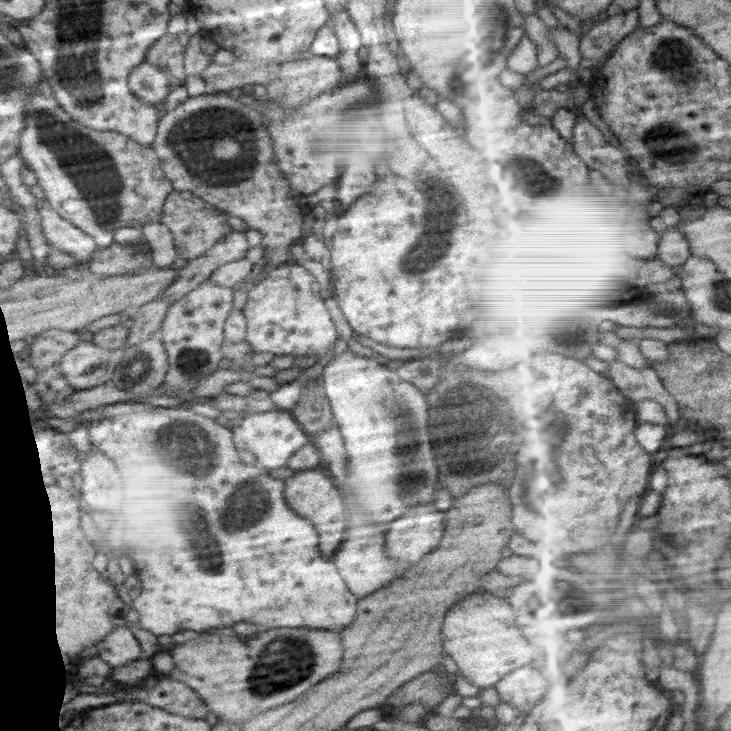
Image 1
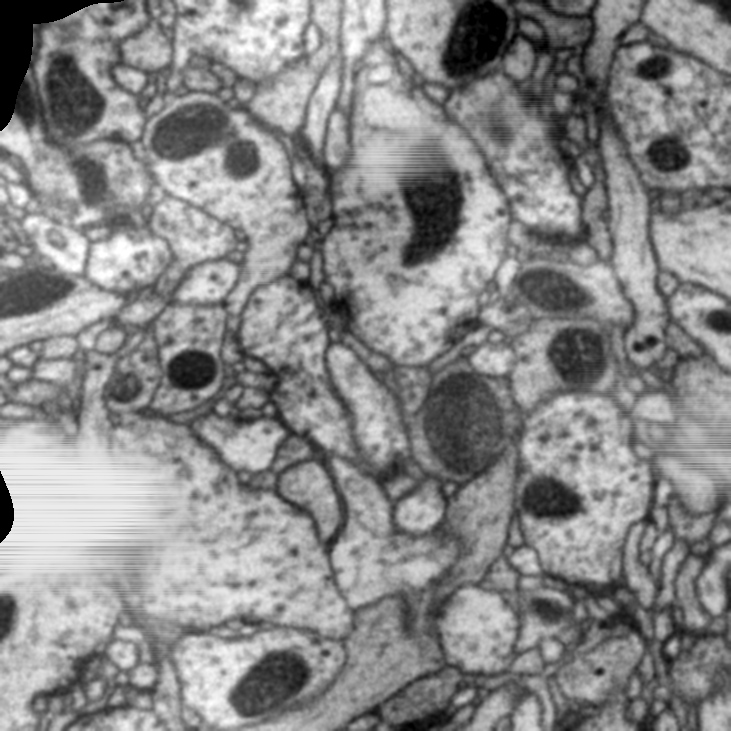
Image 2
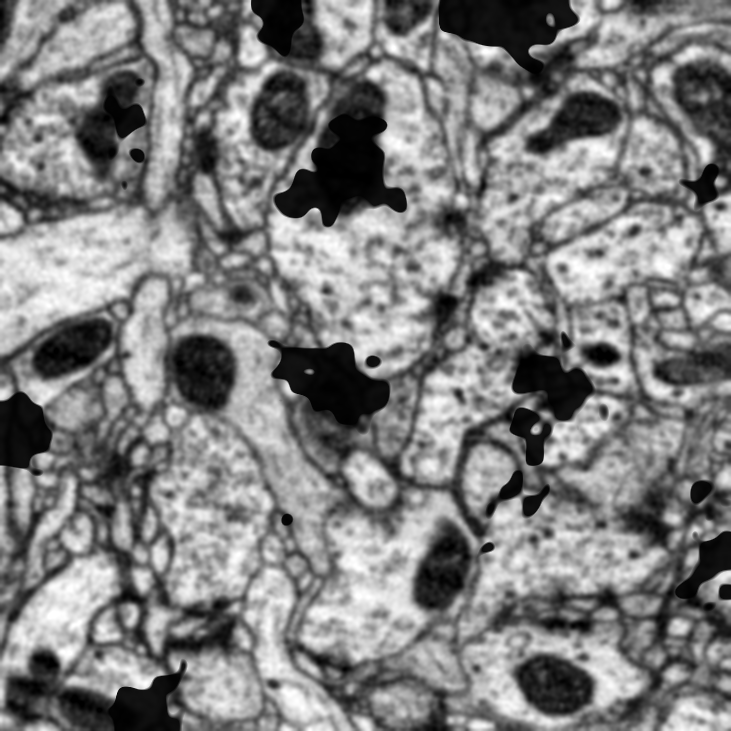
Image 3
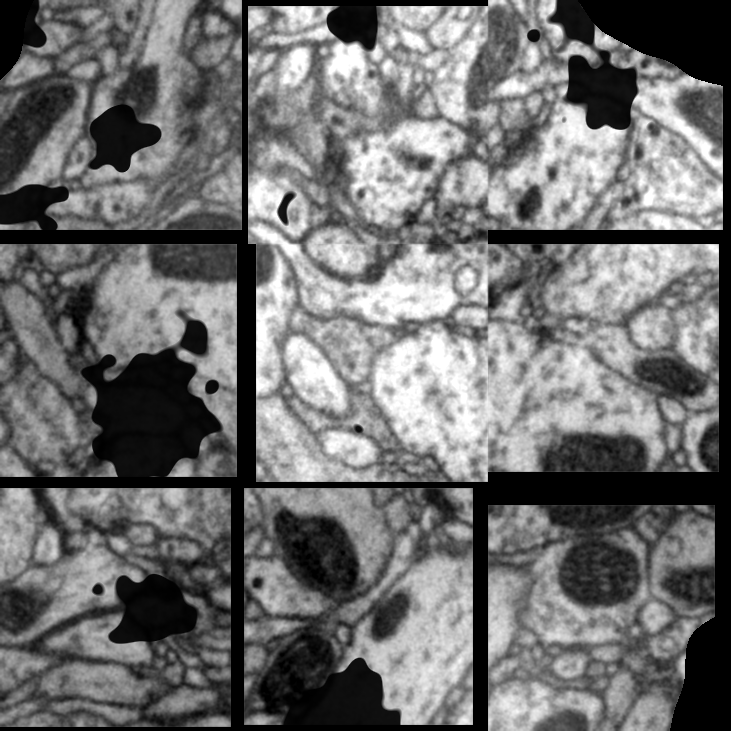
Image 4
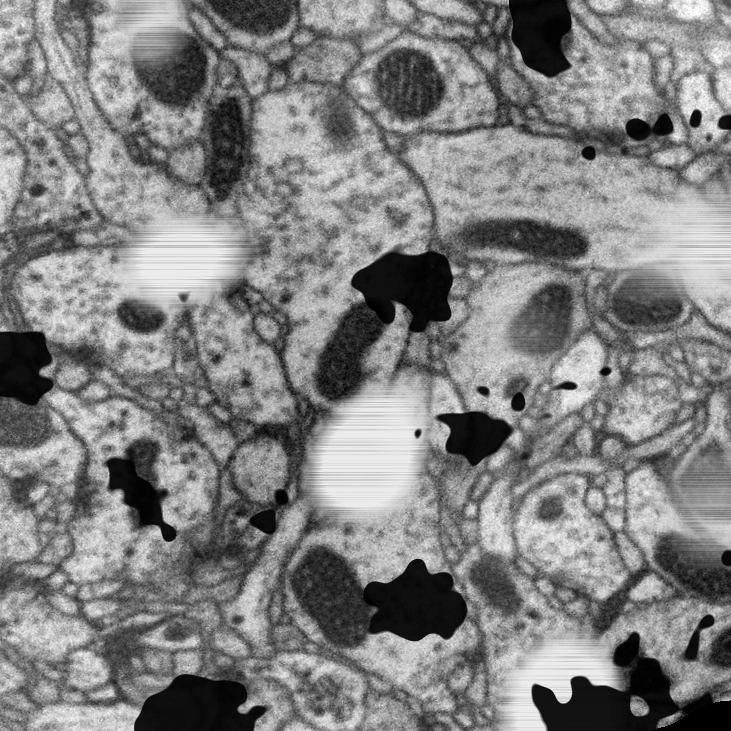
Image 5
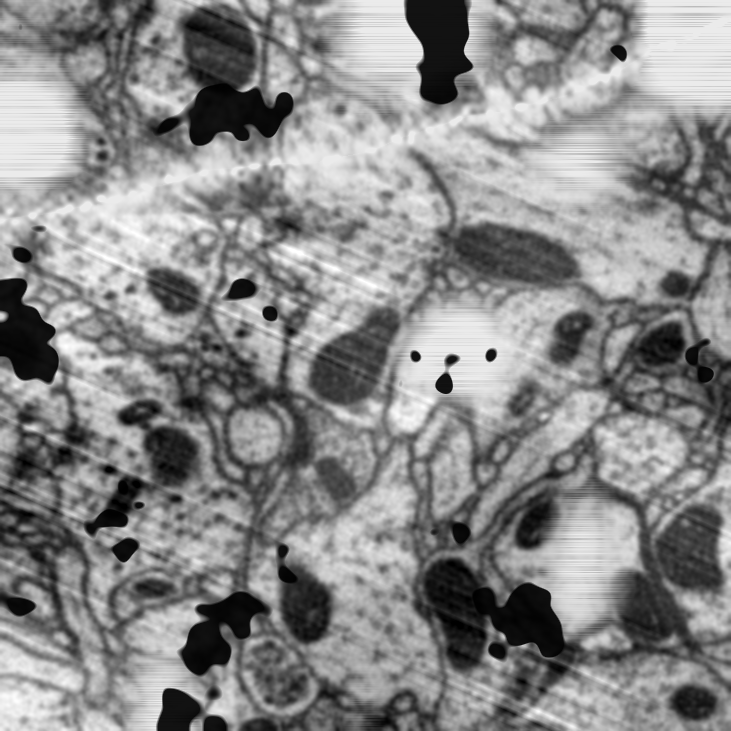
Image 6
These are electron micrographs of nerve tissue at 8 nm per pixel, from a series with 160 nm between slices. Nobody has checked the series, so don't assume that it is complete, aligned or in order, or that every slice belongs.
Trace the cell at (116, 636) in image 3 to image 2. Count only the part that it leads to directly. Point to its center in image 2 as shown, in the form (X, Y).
(711, 585)

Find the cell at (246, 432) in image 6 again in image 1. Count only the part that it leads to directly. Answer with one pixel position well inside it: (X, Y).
(314, 496)

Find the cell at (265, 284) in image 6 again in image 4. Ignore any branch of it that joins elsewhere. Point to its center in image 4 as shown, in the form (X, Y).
(416, 287)

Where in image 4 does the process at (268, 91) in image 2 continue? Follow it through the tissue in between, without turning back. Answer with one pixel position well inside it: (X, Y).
(650, 328)

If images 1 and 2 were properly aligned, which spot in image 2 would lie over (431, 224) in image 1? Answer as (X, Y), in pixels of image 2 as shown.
(424, 224)

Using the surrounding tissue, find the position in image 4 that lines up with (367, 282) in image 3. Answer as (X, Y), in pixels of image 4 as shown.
(480, 413)

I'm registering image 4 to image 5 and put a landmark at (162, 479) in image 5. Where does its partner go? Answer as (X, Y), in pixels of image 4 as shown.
(385, 168)

